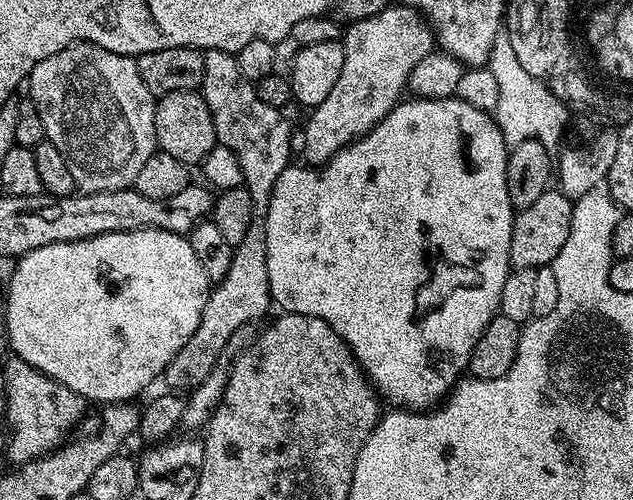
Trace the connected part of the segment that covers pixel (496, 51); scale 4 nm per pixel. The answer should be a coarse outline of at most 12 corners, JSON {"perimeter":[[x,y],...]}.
{"perimeter":[[505,35],[488,67],[500,99],[492,116],[507,146],[554,147],[571,110],[528,75]]}

